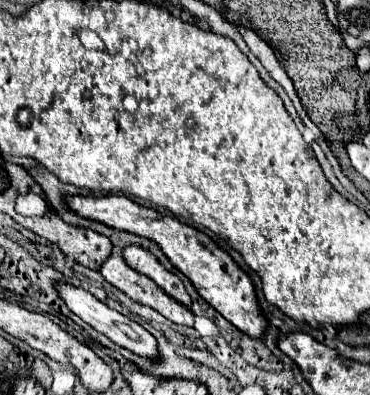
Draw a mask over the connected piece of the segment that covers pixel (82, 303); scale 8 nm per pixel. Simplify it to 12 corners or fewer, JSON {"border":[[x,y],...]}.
{"border":[[61,284],[83,322],[129,352],[157,360],[157,340],[93,294]]}

